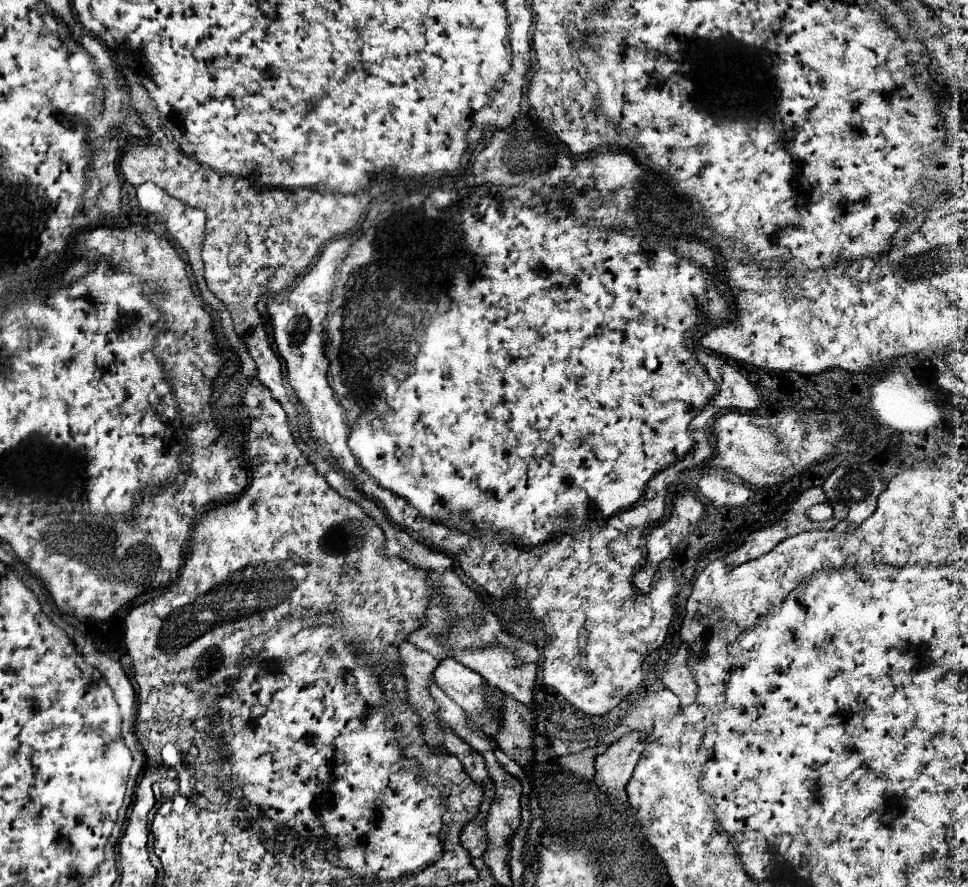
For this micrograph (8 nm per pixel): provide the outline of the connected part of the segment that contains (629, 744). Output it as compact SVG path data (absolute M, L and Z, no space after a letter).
M636 730L610 744L604 754L596 756L596 784L610 796L620 796L638 764L644 746L646 742Z

